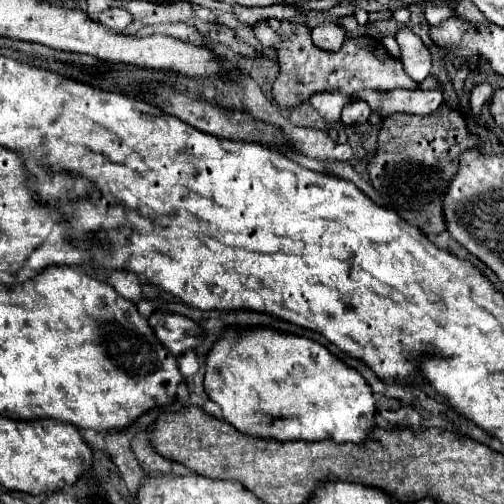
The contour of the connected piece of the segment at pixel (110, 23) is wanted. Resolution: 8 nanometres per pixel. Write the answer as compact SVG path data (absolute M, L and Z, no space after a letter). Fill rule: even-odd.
M106 9L100 13L98 21L110 29L124 31L132 23L132 13L126 9Z

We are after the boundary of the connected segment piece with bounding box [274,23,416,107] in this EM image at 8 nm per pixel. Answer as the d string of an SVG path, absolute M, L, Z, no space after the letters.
M282 23L276 51L280 59L280 75L274 83L274 99L282 107L296 107L298 103L308 101L314 93L320 91L354 95L356 91L362 89L376 89L376 91L392 91L398 87L416 89L416 83L404 73L402 63L390 57L390 53L378 39L368 35L348 39L344 41L338 53L328 53L312 43L306 25Z

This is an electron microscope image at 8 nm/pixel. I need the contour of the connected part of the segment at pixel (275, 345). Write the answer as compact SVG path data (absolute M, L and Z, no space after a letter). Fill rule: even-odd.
M250 329L244 333L236 333L236 331L228 331L224 333L224 337L216 343L216 347L212 349L212 353L206 359L206 377L204 377L204 387L210 395L210 399L214 403L218 403L224 411L224 421L234 425L240 433L244 435L254 435L258 439L278 439L278 441L324 441L330 439L334 443L356 443L356 445L364 445L364 441L368 441L368 437L372 435L372 431L376 429L376 401L372 395L370 385L366 383L366 379L352 367L344 365L342 361L338 361L326 347L322 347L320 343L306 339L306 337L296 337L296 335L284 335L278 333L274 329Z

